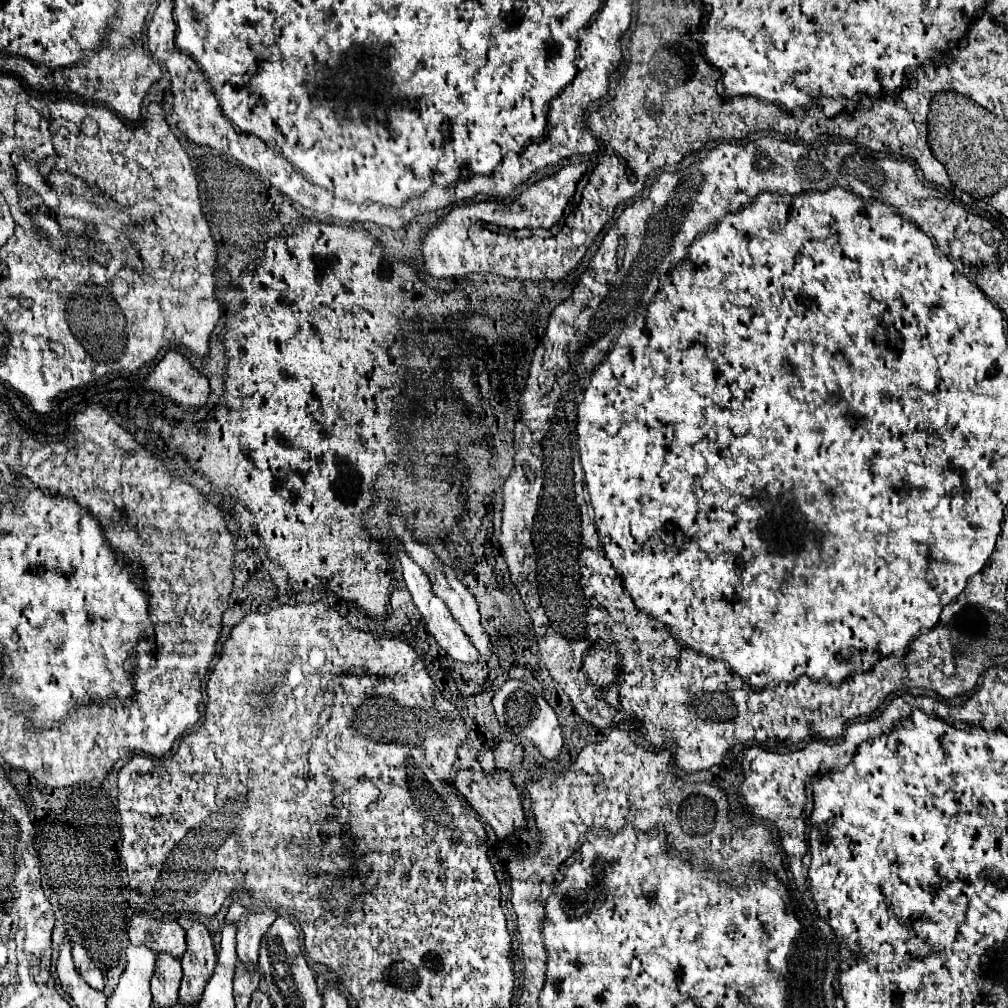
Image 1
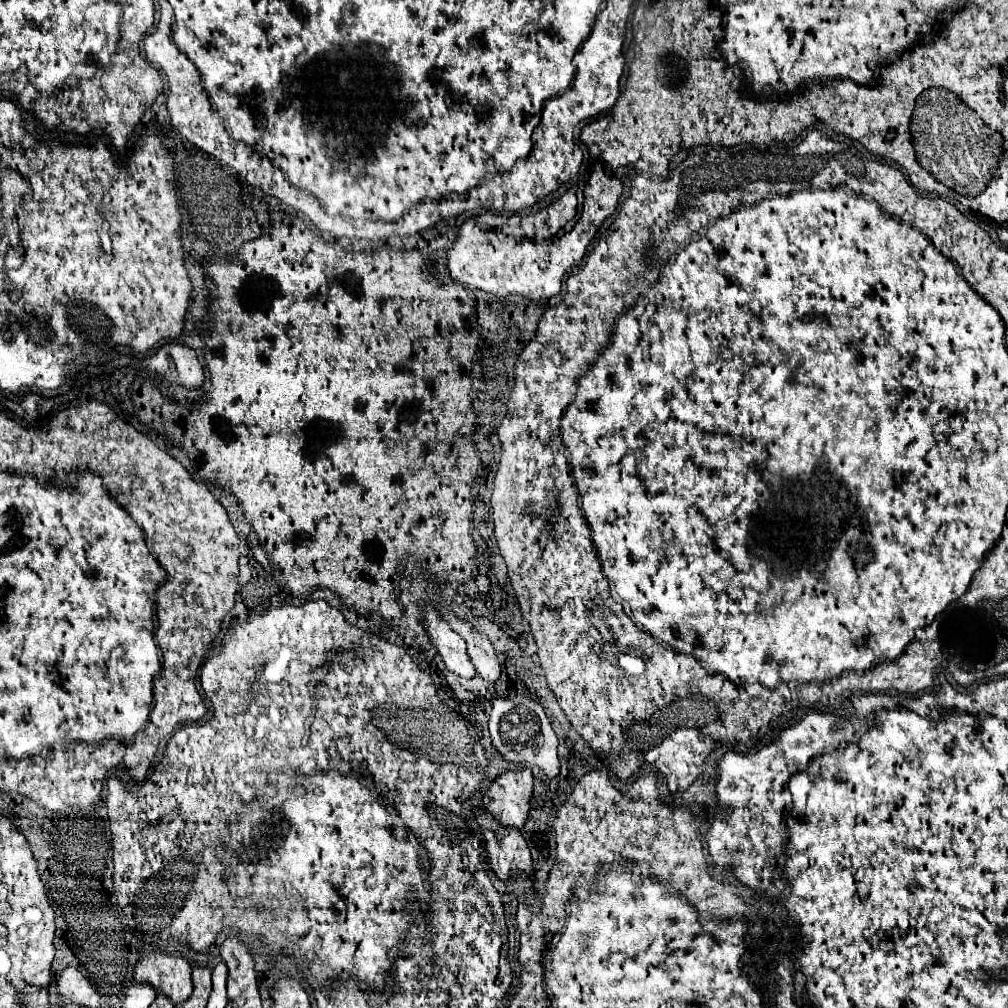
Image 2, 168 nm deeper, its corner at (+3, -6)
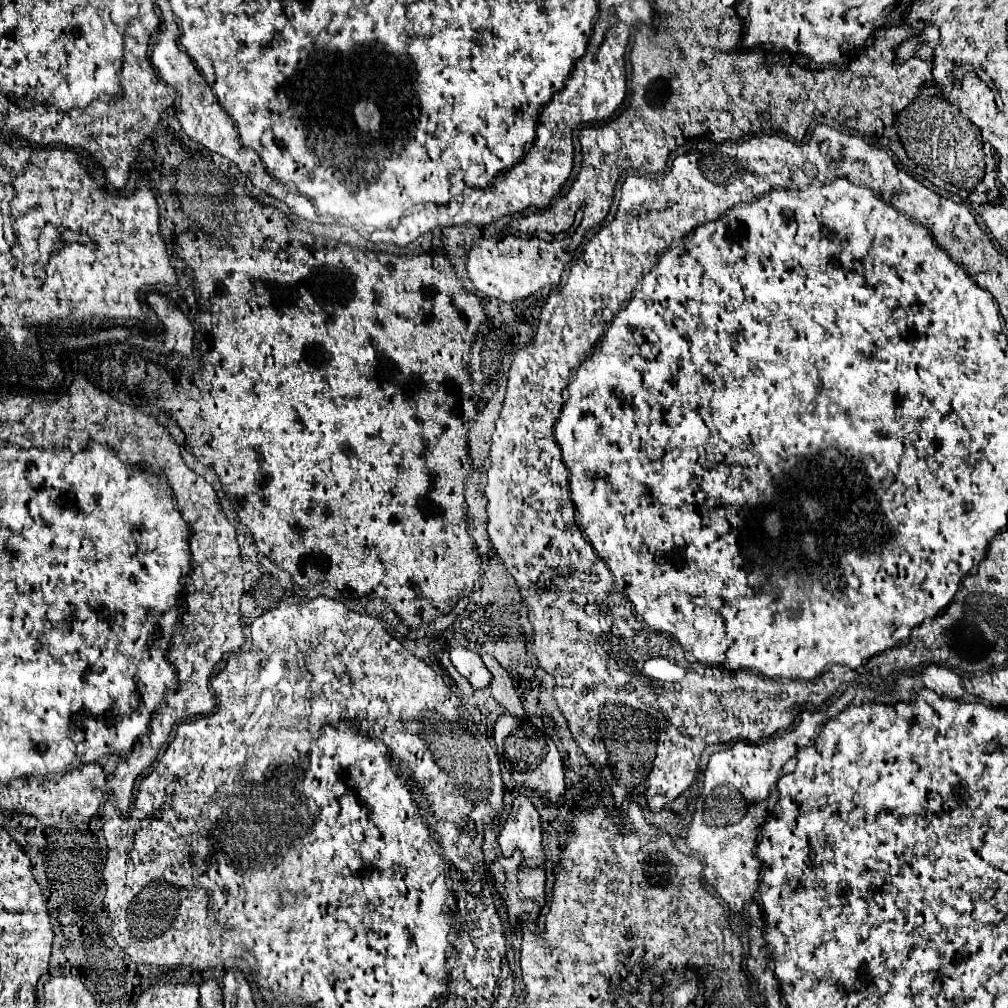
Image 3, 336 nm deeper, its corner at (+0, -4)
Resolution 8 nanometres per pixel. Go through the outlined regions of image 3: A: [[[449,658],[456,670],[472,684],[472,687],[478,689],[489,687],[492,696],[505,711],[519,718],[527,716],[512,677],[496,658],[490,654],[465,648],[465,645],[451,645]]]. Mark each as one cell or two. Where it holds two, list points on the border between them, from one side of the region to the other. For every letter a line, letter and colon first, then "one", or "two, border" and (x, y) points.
A: two, border (481, 653), (481, 660), (491, 676), (489, 686)

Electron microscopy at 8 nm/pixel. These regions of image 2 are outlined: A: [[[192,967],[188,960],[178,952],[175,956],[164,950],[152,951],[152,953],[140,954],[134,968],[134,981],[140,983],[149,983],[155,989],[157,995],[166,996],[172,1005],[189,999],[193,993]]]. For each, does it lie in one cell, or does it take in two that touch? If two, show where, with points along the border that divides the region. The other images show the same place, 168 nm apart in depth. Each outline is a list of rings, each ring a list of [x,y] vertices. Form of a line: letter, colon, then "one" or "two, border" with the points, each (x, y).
A: one

